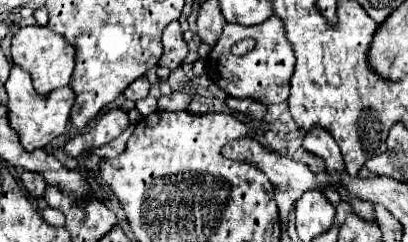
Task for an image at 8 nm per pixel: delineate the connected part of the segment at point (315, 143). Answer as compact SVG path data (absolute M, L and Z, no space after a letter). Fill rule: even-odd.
M315 127L313 131L307 133L305 141L303 141L303 149L325 159L327 169L331 169L331 173L343 173L345 165L343 165L343 157L339 151L339 145L335 143L335 139L321 127Z

